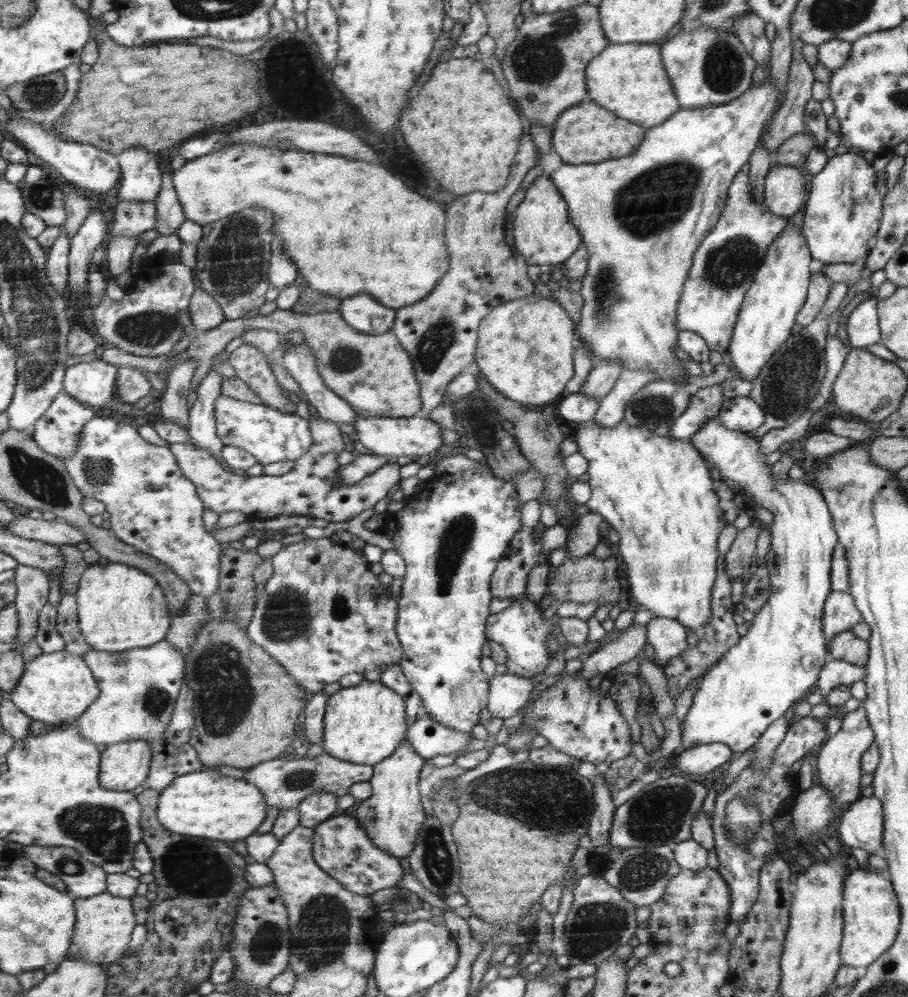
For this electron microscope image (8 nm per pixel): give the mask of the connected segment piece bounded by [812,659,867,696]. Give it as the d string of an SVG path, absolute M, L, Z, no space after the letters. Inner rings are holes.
M830 659L821 670L820 680L812 691L818 691L823 696L830 694L840 685L851 685L858 680L864 680L867 669L863 666L846 662L845 660Z

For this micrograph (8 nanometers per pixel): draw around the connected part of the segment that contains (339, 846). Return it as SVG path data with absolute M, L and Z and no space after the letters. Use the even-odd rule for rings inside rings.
M349 816L330 817L316 829L313 838L313 858L321 870L333 876L347 890L361 896L372 894L398 885L405 870L405 864L384 850L377 848L368 837L365 827Z

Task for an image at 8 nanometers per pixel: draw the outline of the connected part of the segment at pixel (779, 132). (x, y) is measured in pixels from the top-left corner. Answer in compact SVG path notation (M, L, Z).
M796 37L792 41L792 60L791 67L789 70L789 78L786 89L786 97L784 97L784 101L780 104L780 108L774 114L774 118L771 120L770 129L768 130L768 134L764 136L764 142L759 142L760 145L764 145L768 152L773 151L784 142L786 139L794 136L798 133L806 133L807 130L804 127L804 105L812 98L812 85L814 84L814 72L810 67L810 64L804 59L802 55L802 46L804 46L805 42L802 39Z

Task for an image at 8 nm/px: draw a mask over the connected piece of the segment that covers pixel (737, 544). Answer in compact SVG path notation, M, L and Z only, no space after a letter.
M751 526L738 531L732 546L725 554L725 570L733 581L739 580L742 572L754 565L758 534L760 529Z

